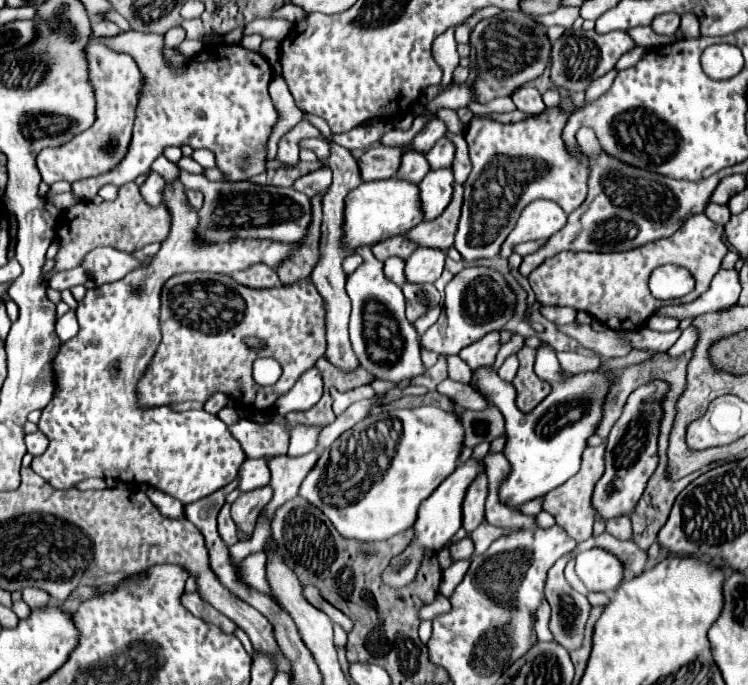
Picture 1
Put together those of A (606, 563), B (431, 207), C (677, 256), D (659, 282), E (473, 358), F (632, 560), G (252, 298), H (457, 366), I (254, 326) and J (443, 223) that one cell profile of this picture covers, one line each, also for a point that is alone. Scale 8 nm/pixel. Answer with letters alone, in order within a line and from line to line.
A
B
C
D
E
F
G I
H
J

